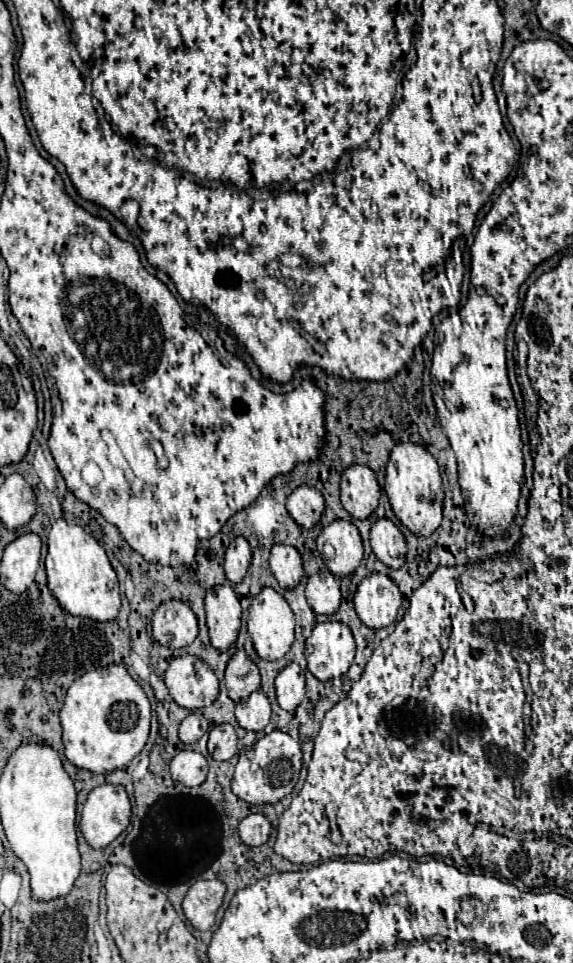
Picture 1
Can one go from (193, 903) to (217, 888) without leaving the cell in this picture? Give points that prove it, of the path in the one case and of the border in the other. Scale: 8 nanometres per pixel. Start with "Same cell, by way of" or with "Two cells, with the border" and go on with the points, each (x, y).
Same cell, by way of (194, 897)

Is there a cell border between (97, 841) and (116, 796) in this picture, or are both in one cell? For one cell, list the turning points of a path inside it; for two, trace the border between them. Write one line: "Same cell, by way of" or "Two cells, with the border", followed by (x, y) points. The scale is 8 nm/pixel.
Same cell, by way of (106, 819)

